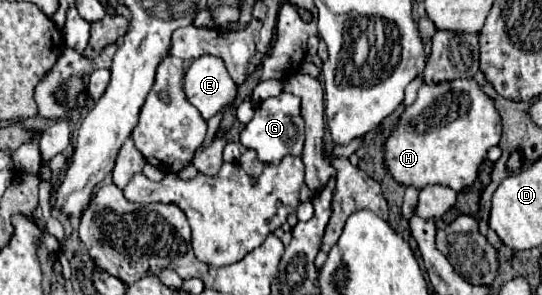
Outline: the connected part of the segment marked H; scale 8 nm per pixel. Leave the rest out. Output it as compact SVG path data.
M473 79L423 85L417 101L405 107L383 143L385 167L403 187L423 189L425 185L445 185L461 191L473 185L479 163L499 139L501 121L497 119L497 109Z

